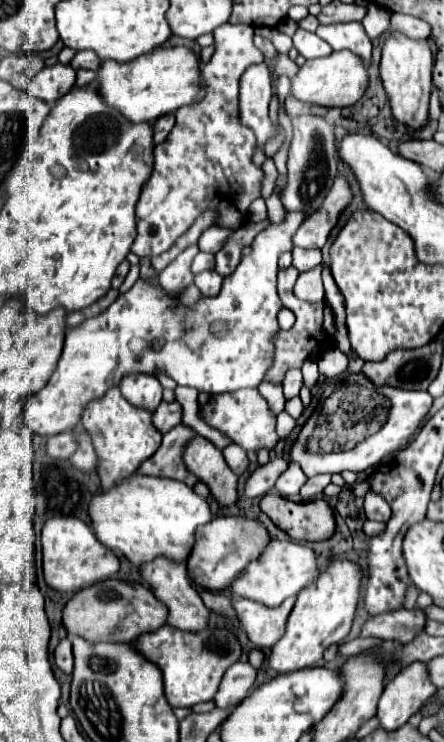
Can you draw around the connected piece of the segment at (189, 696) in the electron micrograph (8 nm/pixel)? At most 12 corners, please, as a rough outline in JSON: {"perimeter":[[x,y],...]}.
{"perimeter":[[164,625],[136,649],[170,707],[212,701],[242,655],[236,633]]}

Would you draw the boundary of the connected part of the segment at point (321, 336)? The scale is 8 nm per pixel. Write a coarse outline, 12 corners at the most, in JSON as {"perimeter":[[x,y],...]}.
{"perimeter":[[298,269],[278,273],[278,295],[296,315],[274,339],[266,379],[280,383],[292,367],[334,345],[328,303],[294,295]]}

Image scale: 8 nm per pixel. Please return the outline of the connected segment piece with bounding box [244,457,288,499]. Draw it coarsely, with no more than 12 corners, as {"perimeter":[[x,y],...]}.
{"perimeter":[[274,457],[258,465],[244,485],[250,499],[274,487],[288,461]]}

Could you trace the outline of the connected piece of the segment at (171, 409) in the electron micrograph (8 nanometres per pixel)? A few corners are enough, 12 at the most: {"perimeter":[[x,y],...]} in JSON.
{"perimeter":[[162,401],[152,413],[152,423],[160,433],[168,433],[182,419],[176,401]]}

